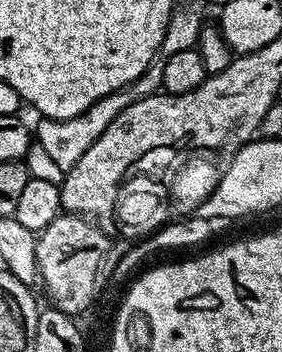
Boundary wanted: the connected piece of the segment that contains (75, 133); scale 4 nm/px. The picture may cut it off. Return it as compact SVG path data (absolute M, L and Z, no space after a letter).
M155 58L148 66L148 70L144 70L144 74L140 74L140 78L136 78L136 82L132 82L121 92L113 92L100 98L100 102L92 102L92 106L88 106L88 110L84 110L84 114L63 120L47 116L41 117L37 121L39 124L35 123L32 128L36 143L44 148L46 154L60 166L60 170L65 173L69 172L70 168L76 166L78 159L84 155L84 150L88 150L88 146L92 146L92 142L96 142L96 138L100 138L100 134L104 134L104 130L108 130L112 118L116 118L116 114L120 114L120 110L132 106L132 102L155 95L161 89L163 78L164 59Z

